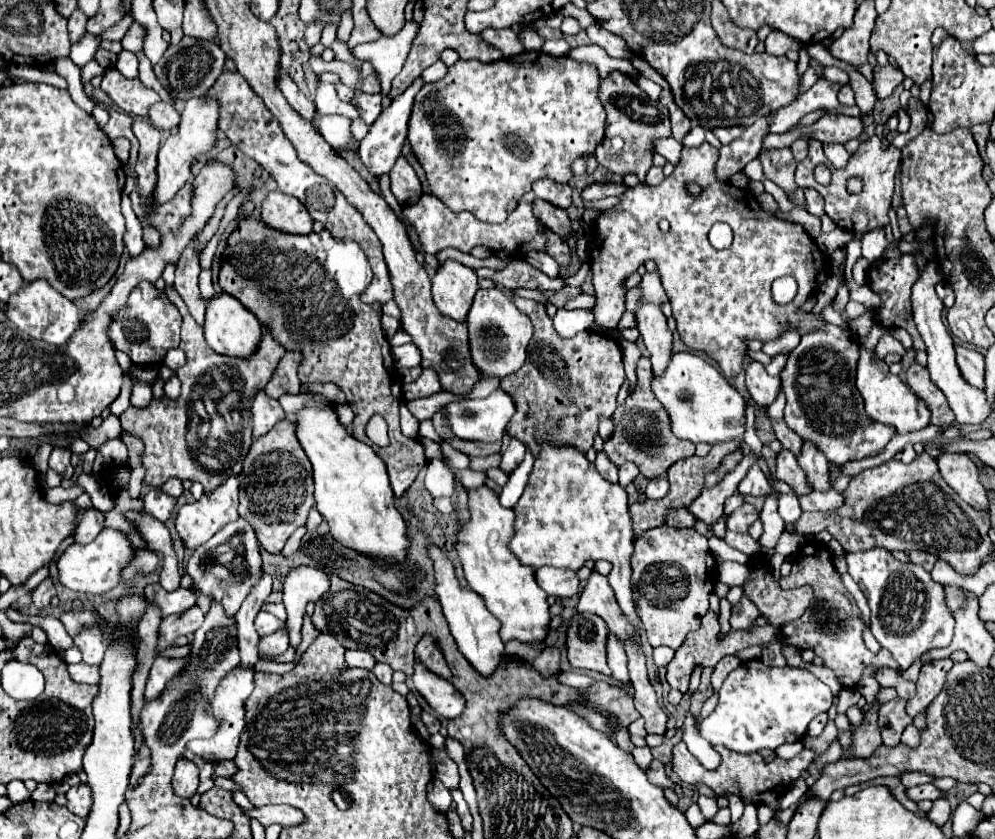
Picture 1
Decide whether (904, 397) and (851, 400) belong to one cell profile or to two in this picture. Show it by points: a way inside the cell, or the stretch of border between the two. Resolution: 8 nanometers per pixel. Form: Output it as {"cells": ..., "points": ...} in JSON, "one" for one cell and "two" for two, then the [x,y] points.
{"cells":"two","points":[[860,345],[855,371],[855,385],[864,399],[866,414],[876,422],[894,426],[897,433]]}

